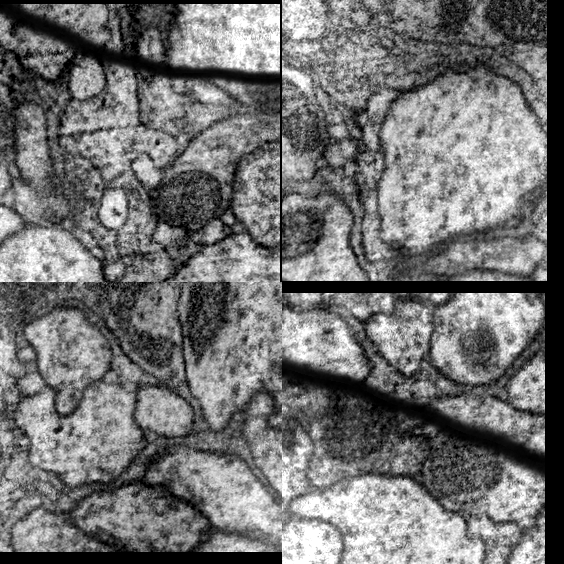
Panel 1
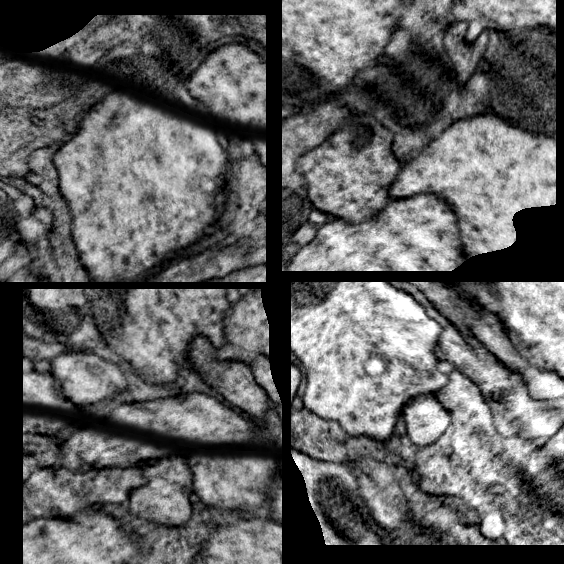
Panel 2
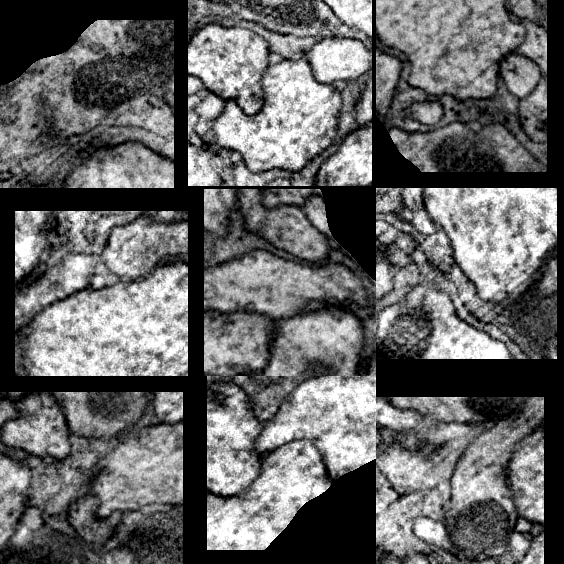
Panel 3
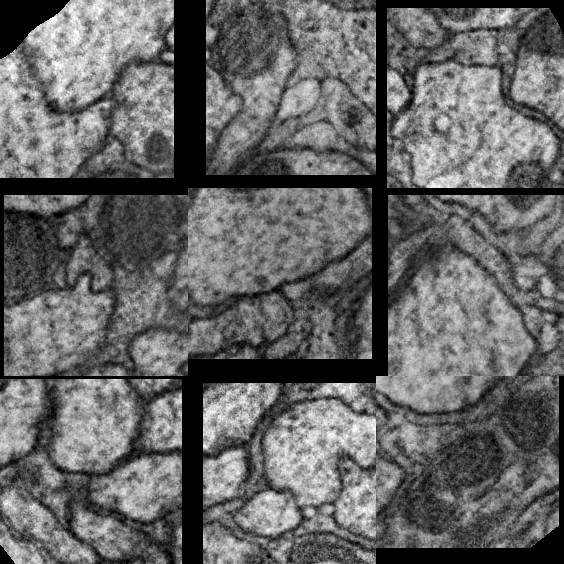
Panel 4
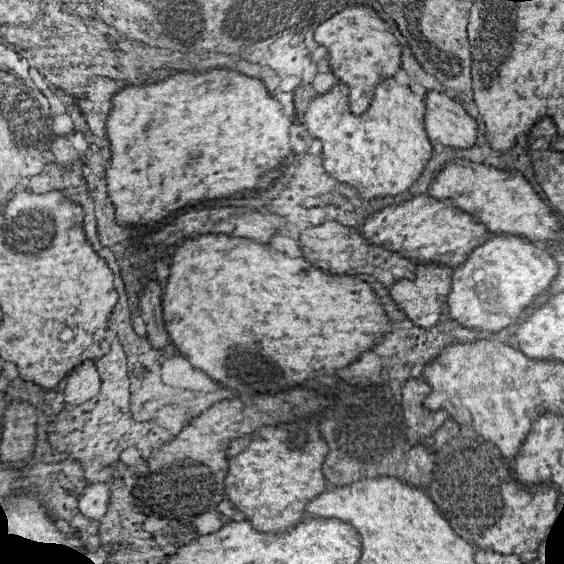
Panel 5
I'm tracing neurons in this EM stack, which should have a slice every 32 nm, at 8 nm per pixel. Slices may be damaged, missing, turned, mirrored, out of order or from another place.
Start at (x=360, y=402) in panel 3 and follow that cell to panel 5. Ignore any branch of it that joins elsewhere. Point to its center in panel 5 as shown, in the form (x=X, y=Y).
(x=413, y=558)

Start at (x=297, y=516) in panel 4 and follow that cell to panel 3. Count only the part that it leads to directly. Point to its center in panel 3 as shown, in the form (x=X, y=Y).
(x=333, y=59)

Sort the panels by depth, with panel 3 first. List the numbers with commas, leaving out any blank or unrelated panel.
3, 1, 5, 2, 4

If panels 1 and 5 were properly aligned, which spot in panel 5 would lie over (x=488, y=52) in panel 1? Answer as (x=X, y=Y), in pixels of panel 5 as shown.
(x=226, y=59)

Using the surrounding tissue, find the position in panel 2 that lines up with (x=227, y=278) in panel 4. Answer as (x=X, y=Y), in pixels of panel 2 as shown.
(x=76, y=541)

